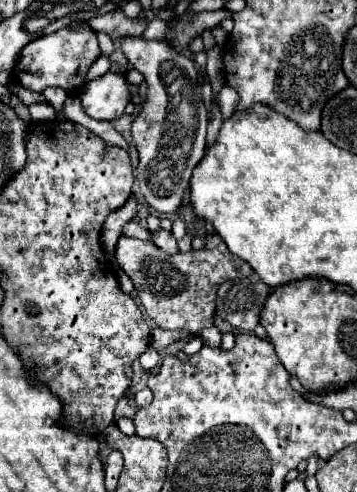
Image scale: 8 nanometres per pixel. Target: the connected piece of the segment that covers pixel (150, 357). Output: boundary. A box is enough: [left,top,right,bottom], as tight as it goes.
[140,348,160,370]

